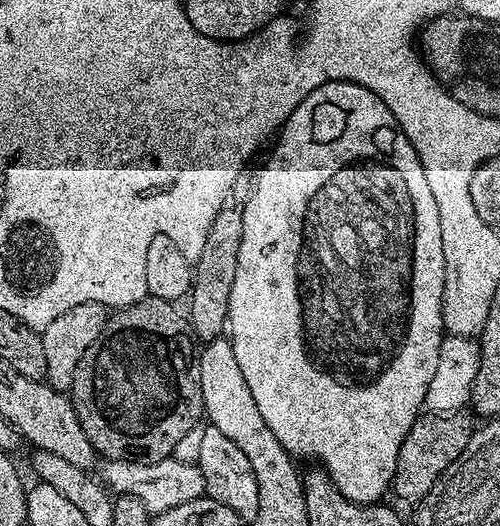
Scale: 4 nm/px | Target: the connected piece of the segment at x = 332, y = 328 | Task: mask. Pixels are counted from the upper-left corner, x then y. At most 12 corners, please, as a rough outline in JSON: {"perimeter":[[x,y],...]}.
{"perimeter":[[363,85],[289,114],[227,338],[384,500],[438,368],[439,209]]}

